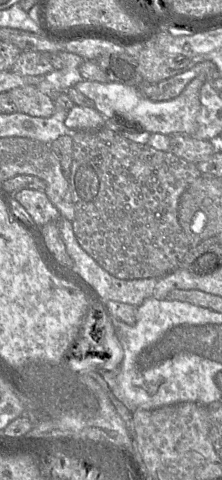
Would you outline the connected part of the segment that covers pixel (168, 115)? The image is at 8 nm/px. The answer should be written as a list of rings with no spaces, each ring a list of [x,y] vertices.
[[[206,73],[196,76],[185,89],[174,99],[166,101],[151,101],[145,98],[138,87],[127,86],[116,82],[100,83],[82,80],[74,87],[91,99],[97,111],[106,119],[122,118],[128,124],[141,127],[149,133],[165,135],[186,134],[193,136],[197,130],[197,116],[200,112],[199,93],[206,81]]]

